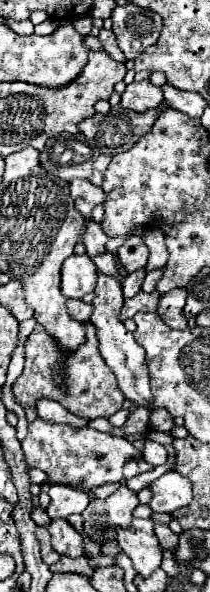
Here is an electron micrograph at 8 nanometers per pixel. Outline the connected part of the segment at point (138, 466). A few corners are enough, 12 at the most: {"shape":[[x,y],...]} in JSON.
{"shape":[[131,459],[125,463],[125,479],[151,471],[149,463]]}

